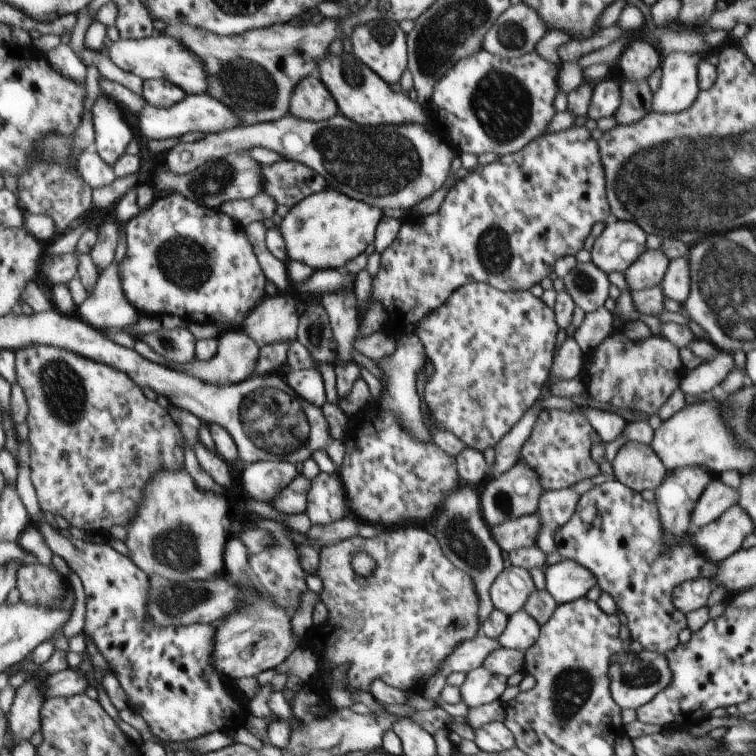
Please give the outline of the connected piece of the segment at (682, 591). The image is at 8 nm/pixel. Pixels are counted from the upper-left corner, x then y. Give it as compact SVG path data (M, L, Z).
M686 579L672 591L673 605L684 614L706 606L715 585L710 579Z

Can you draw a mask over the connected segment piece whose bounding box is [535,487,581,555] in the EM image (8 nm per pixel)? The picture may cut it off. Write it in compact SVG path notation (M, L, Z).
M572 487L557 491L544 490L540 495L536 514L539 515L541 525L535 545L544 554L548 555L556 550L557 530L573 518L580 499L581 496Z

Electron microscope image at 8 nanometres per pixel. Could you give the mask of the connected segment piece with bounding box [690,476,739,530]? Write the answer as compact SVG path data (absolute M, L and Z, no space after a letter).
M714 476L706 485L692 511L691 530L714 522L738 501L739 491L726 486L718 476Z

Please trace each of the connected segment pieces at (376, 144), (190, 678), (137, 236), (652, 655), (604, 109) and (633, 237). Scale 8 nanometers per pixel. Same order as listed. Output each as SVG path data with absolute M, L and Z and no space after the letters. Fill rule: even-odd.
M342 113L323 121L307 121L286 114L278 120L244 125L219 133L208 133L203 139L191 142L179 142L165 154L166 168L183 175L196 170L210 160L224 158L234 152L248 152L252 147L264 147L277 152L284 159L298 161L309 166L326 179L327 187L336 189L350 198L367 202L379 209L405 211L440 190L446 178L452 173L450 164L457 155L456 150L446 141L442 141L432 128L422 123L404 123L397 125L361 125L350 120Z
M17 435L17 441L19 442L19 451L17 460L17 469L18 476L16 481L16 489L19 494L20 500L24 503L26 510L32 520L32 524L36 525L40 529L40 533L43 534L45 541L48 543L48 546L51 548L51 551L54 554L58 554L60 558L64 558L66 564L69 566L71 571L78 574L80 580L82 581L84 592L86 595L86 616L85 616L85 627L84 634L89 634L92 637L92 640L95 642L98 650L102 653L104 658L110 663L111 672L117 676L119 683L122 685L124 692L126 693L129 708L140 714L142 718L146 721L148 725L148 731L151 731L153 734L158 736L157 738L161 739L164 743L187 743L188 741L193 741L198 737L207 735L208 733L226 731L235 728L238 726L245 717L248 717L250 714L250 708L248 706L248 700L242 698L238 700L234 696L234 692L239 695L239 692L235 690L233 681L230 681L227 677L219 673L211 662L211 656L213 655L214 650L214 635L215 635L215 624L193 624L193 625L182 625L182 626L167 626L162 627L160 625L154 625L153 621L149 620L148 614L148 596L151 588L150 576L148 576L137 564L134 564L134 561L120 552L116 551L110 544L106 541L102 543L97 543L95 540L84 541L82 539L66 538L63 535L60 535L53 530L53 528L45 522L43 517L43 510L40 508L40 503L37 497L37 492L35 491L33 482L31 481L31 470L29 463L29 442L28 440L24 443L21 442Z
M178 193L158 195L152 205L143 210L138 216L132 217L132 220L125 226L127 228L127 251L125 257L118 263L118 272L120 273L122 290L128 302L139 312L140 315L152 315L162 317L165 314L176 314L185 321L224 324L226 329L240 329L243 320L247 314L267 296L264 291L266 277L262 272L262 267L258 262L253 246L246 236L245 229L233 221L225 212L220 209L211 209L196 204L193 200L186 198Z
M634 648L628 651L626 664L612 664L609 666L610 692L615 703L621 709L632 708L632 710L637 710L637 708L650 702L656 694L671 683L672 673L665 654L648 649Z
M605 79L593 86L588 118L594 120L613 117L622 100L621 87L616 82Z
M612 218L595 240L591 261L607 275L611 272L624 274L648 250L646 241L645 230L636 223Z

